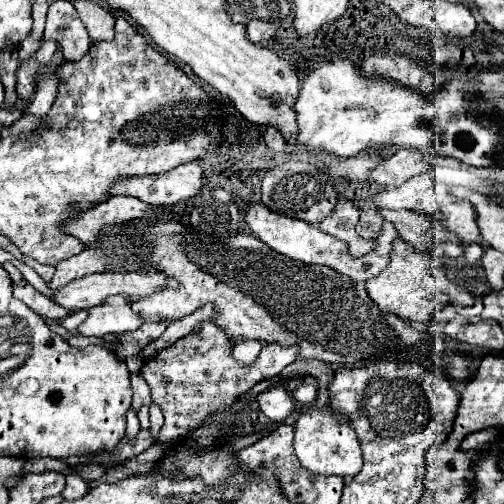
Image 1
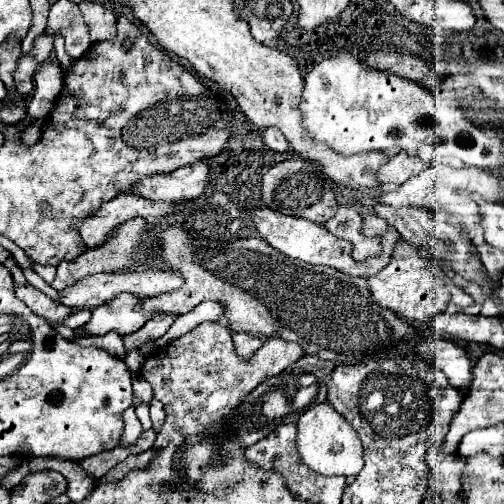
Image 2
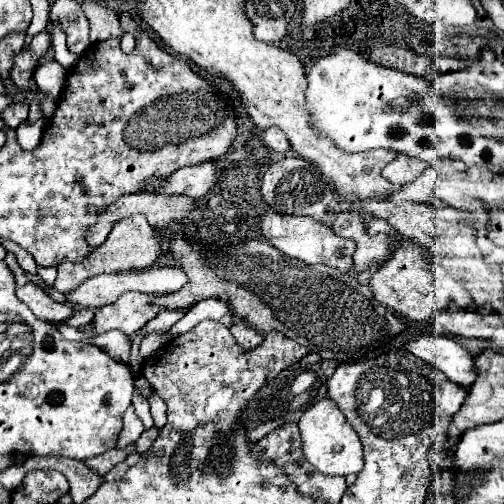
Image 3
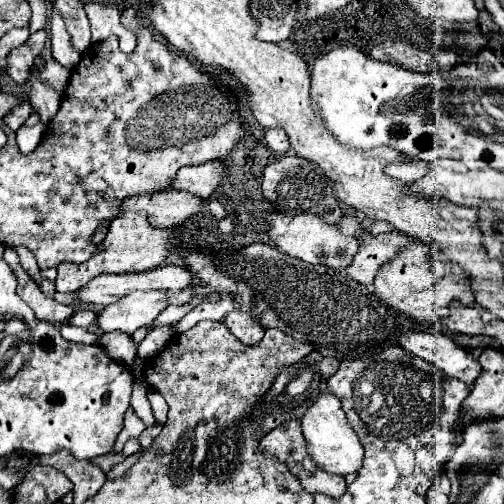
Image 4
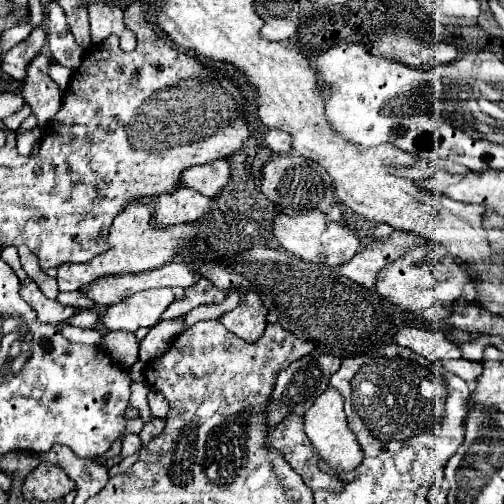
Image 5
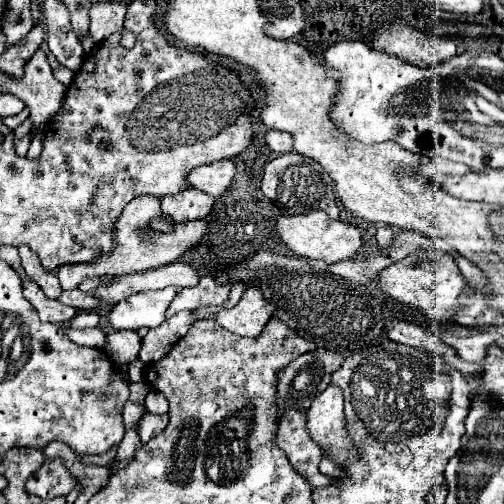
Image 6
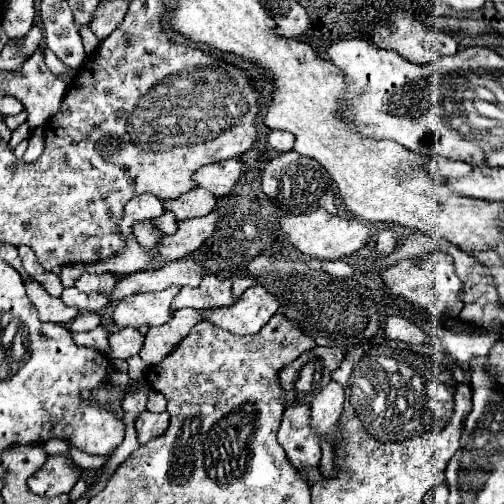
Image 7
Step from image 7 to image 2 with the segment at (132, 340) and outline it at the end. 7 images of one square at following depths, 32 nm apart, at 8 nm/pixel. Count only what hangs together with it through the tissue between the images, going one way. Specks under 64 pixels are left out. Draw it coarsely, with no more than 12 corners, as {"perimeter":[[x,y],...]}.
{"perimeter":[[116,332],[76,336],[72,342],[100,346],[124,360],[124,342]]}

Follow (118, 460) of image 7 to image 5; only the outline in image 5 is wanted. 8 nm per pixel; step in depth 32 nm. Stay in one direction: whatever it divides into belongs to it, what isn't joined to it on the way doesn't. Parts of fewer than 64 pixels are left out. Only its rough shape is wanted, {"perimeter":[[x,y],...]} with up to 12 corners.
{"perimeter":[[126,436],[120,456],[130,456],[142,448],[138,436]]}

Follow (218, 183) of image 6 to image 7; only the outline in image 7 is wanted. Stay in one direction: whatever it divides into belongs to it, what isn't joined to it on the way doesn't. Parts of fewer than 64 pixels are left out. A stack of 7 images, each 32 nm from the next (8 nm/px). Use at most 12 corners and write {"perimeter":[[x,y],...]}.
{"perimeter":[[238,158],[200,166],[192,180],[216,198],[238,182]]}

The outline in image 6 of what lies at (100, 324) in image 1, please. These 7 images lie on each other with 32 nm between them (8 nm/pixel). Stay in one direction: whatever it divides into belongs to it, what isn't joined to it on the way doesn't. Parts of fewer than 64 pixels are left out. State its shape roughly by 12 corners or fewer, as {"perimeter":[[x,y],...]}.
{"perimeter":[[176,288],[132,294],[114,304],[114,330],[156,328]]}

